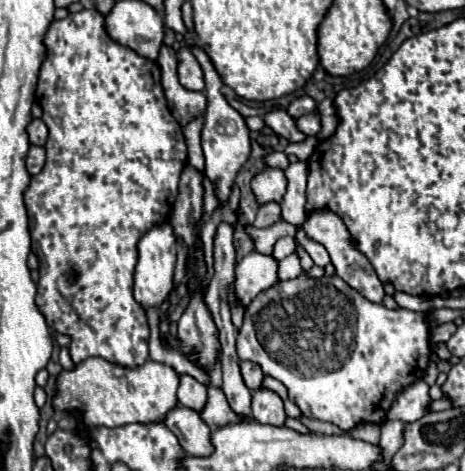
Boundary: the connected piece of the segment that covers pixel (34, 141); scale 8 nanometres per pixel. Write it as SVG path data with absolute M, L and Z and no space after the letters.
M33 119L31 125L27 127L27 133L29 133L29 143L31 145L45 145L47 137L49 137L49 131L45 127L45 123L41 119Z

